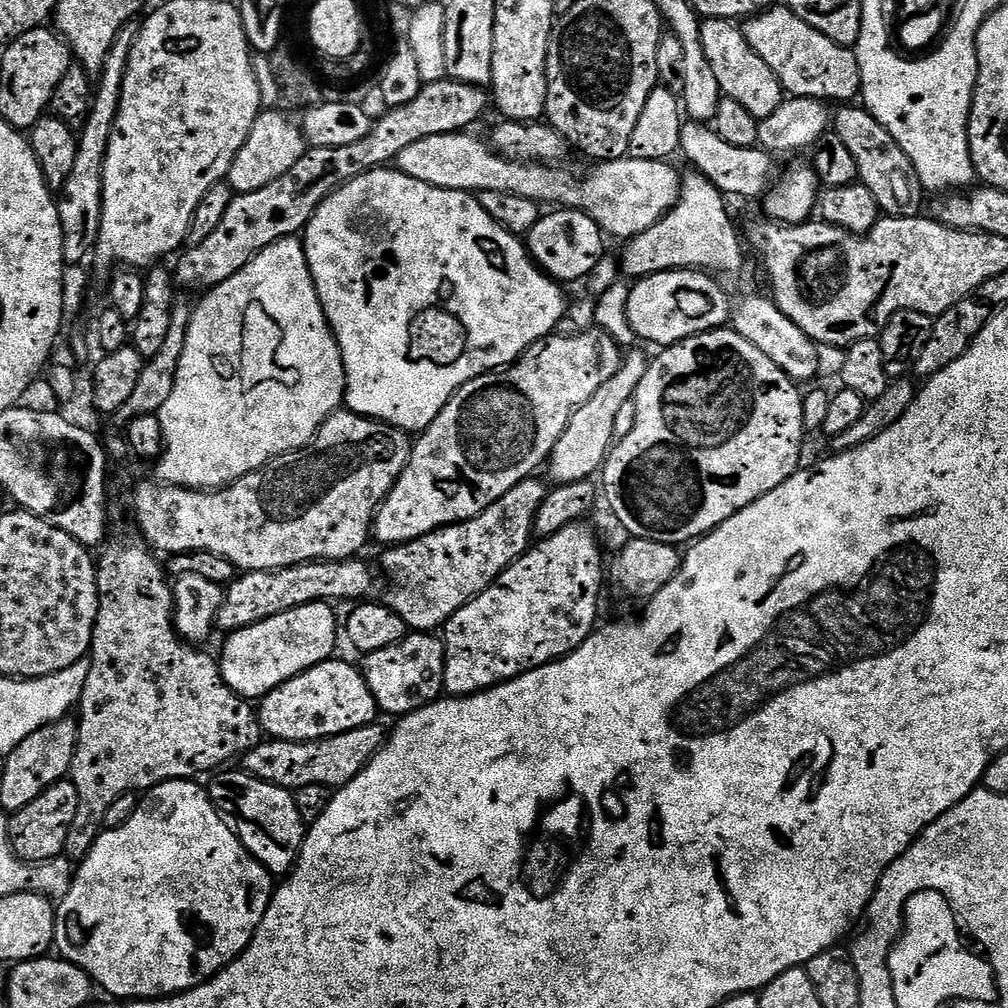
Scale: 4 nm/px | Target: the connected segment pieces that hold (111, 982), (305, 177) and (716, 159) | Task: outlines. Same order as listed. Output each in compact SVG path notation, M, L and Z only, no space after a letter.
M195 779L167 780L158 786L148 789L146 795L137 803L130 822L117 828L101 831L94 842L90 854L85 860L79 861L75 869L69 892L58 900L56 909L56 938L54 948L63 959L78 966L87 976L92 977L112 996L121 1002L130 1000L162 1000L166 996L174 996L189 992L199 984L220 973L230 962L234 962L244 953L246 946L254 938L256 928L262 922L266 910L272 901L274 877L242 846L242 842L226 826L226 822L218 814L208 796L207 787L199 788Z
M445 78L433 84L425 84L424 89L420 91L414 102L407 103L406 106L387 109L383 113L385 116L373 123L370 134L362 142L354 142L350 146L309 147L301 160L286 174L282 174L282 178L270 182L270 186L262 186L262 190L233 195L230 210L226 210L226 218L222 218L222 222L214 230L214 234L210 234L210 238L206 238L206 242L202 242L201 245L189 247L179 257L181 260L177 262L176 268L174 267L175 283L181 289L217 288L219 284L226 282L226 278L238 274L238 270L245 268L258 253L266 250L274 242L285 240L287 236L303 233L304 227L308 225L310 218L318 210L318 206L322 206L325 198L332 192L338 191L343 184L362 174L372 172L376 168L391 165L398 158L398 154L402 154L402 150L414 146L414 142L422 142L422 138L434 138L442 134L464 132L471 129L468 128L471 124L476 124L483 118L488 104L490 108L490 96L485 89L476 88L473 84L460 84L456 80Z
M685 122L682 126L679 155L685 156L695 171L701 172L728 198L741 196L744 200L752 200L755 196L763 197L778 176L776 164L772 161L775 160L773 153L766 152L759 146L755 148L730 146L730 142L725 142L716 133L715 127L704 122Z

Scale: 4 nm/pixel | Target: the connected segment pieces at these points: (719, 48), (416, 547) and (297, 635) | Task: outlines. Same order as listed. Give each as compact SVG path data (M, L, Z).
M705 19L702 23L702 50L706 50L706 59L714 66L714 74L718 74L718 86L727 99L740 103L745 110L750 110L756 120L770 118L774 110L783 104L786 93L780 85L780 79L750 50L750 42L746 42L744 29L739 23L730 20Z
M529 478L518 486L511 488L498 502L494 502L482 514L464 520L460 524L452 524L448 528L440 528L437 532L426 534L409 544L397 544L389 547L384 556L384 572L388 575L388 597L386 603L410 630L431 633L443 629L448 619L462 606L466 606L478 594L482 594L490 585L509 568L512 563L523 556L533 543L535 515L542 506L546 486L537 478Z
M331 603L298 606L289 612L266 618L254 626L227 633L224 649L218 652L222 678L239 696L259 701L298 674L333 659L336 648L336 612Z

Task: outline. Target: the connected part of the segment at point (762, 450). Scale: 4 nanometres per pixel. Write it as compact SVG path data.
M731 327L716 328L713 332L703 332L697 336L686 338L677 344L667 345L664 352L657 360L653 359L646 370L646 378L638 386L635 394L638 418L634 418L634 430L626 434L626 438L615 441L614 447L608 453L602 469L604 476L604 488L602 484L602 496L608 499L616 520L629 533L632 538L646 538L654 542L666 542L677 546L695 542L701 536L713 532L722 522L726 522L734 514L738 514L746 506L750 506L758 498L762 498L768 492L773 492L786 478L790 478L801 467L800 447L804 444L806 433L802 422L802 402L804 397L797 381L785 374L758 346L746 342L742 334L738 334Z

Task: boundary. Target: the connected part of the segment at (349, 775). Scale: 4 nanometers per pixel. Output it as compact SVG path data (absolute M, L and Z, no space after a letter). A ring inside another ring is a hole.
M379 723L367 724L358 730L343 732L337 736L329 736L326 740L306 740L303 744L293 740L274 740L265 739L257 748L252 748L249 752L244 753L242 757L243 771L249 772L251 776L256 776L260 780L265 780L271 784L277 784L280 788L295 790L302 786L314 786L321 784L333 790L342 788L349 784L361 770L374 758L378 749L384 747L386 743L385 729L380 729Z

